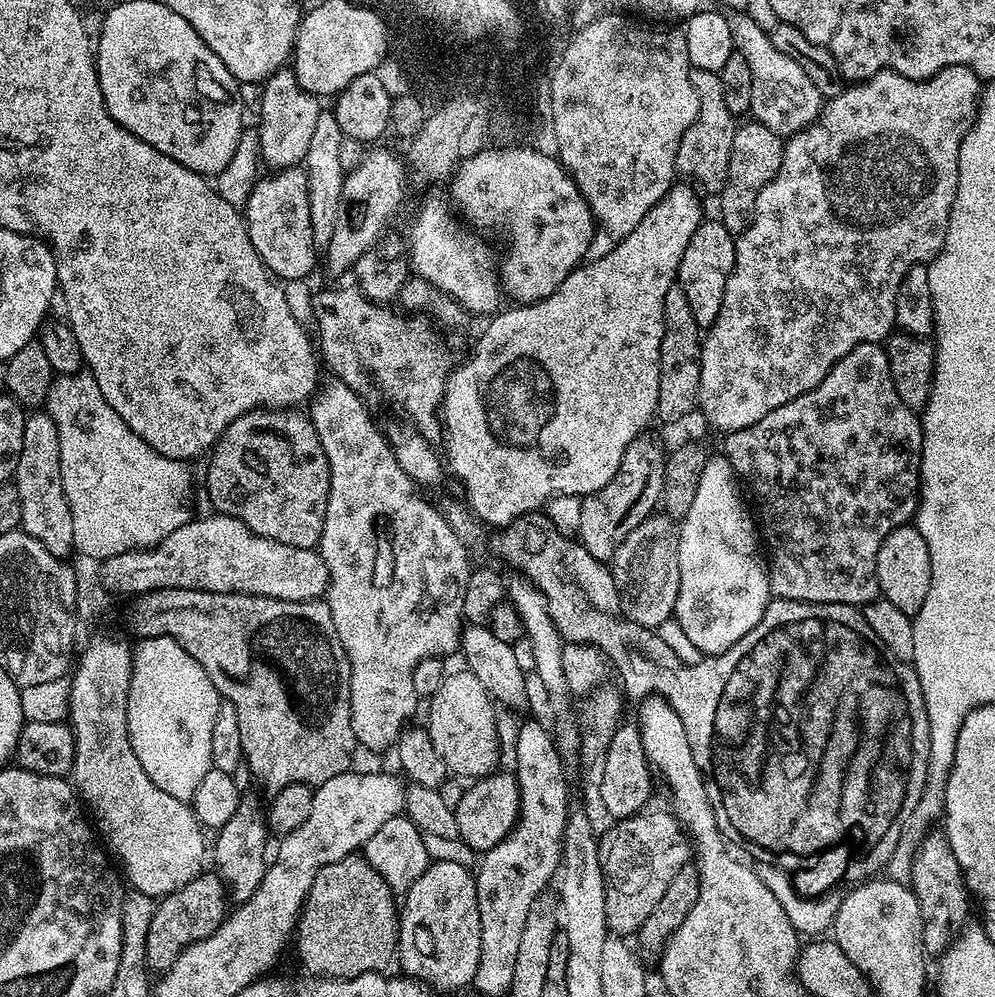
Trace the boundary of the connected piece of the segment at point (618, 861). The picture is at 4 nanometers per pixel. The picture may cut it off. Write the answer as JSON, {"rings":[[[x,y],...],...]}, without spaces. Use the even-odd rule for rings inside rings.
{"rings":[[[664,812],[644,815],[619,819],[599,837],[599,862],[607,882],[607,929],[618,936],[633,935],[639,931],[654,907],[658,906],[671,879],[691,857],[689,837],[675,815]]]}

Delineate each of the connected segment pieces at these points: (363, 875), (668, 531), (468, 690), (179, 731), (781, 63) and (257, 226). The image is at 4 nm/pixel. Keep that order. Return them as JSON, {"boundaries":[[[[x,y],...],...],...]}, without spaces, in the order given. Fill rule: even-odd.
{"boundaries":[[[[353,854],[318,870],[294,936],[294,948],[296,944],[305,973],[352,980],[356,975],[379,972],[387,969],[391,960],[393,963],[399,938],[397,897],[363,855]]],[[[653,514],[643,520],[626,538],[626,542],[617,550],[616,555],[610,561],[613,576],[616,577],[616,585],[620,588],[620,595],[624,611],[634,622],[638,622],[641,629],[655,630],[662,622],[673,619],[678,602],[678,590],[680,589],[680,571],[678,570],[678,554],[674,551],[678,528],[673,521],[663,514]]],[[[461,670],[445,675],[441,688],[427,701],[428,721],[426,727],[430,734],[430,742],[434,742],[434,750],[446,762],[449,773],[460,778],[483,778],[497,771],[496,763],[500,760],[500,728],[496,725],[496,708],[493,697],[488,695],[488,689],[474,678],[474,674]]],[[[164,638],[159,642],[135,645],[128,691],[128,737],[130,746],[134,746],[134,754],[138,754],[138,762],[142,762],[142,770],[150,774],[150,782],[154,782],[158,790],[166,790],[166,794],[179,800],[191,801],[202,778],[206,778],[212,767],[212,735],[221,703],[222,697],[214,682],[210,682],[206,670],[202,670],[202,666],[198,666],[198,662],[194,662],[175,640]]],[[[736,12],[729,20],[735,51],[749,63],[750,76],[754,78],[751,117],[782,138],[787,138],[816,120],[824,105],[824,97],[800,65],[774,46],[771,35],[766,30],[764,32],[752,17],[744,15],[748,14]]],[[[297,166],[282,168],[268,175],[272,176],[265,180],[264,177],[257,179],[248,203],[242,209],[244,223],[248,226],[250,242],[265,269],[281,281],[300,280],[315,270],[318,255],[314,230],[310,226],[308,173]]]]}

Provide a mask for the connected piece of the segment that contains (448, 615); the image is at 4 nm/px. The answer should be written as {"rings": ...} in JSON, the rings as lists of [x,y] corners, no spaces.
{"rings":[[[335,378],[325,379],[319,385],[318,391],[310,401],[310,419],[318,438],[322,442],[322,450],[326,450],[326,458],[330,466],[330,494],[326,510],[326,522],[322,530],[322,538],[318,545],[318,553],[328,567],[329,578],[326,591],[326,602],[330,606],[330,614],[334,618],[334,630],[338,630],[338,638],[346,650],[346,658],[350,662],[350,710],[352,711],[352,725],[356,735],[356,743],[361,749],[369,748],[372,752],[384,752],[388,747],[399,741],[400,733],[404,731],[408,720],[416,712],[418,699],[414,690],[414,670],[423,659],[436,657],[448,658],[451,652],[455,653],[460,646],[460,634],[464,631],[466,619],[463,610],[463,600],[466,598],[467,583],[474,571],[474,563],[468,557],[469,545],[462,543],[458,534],[444,520],[443,511],[439,507],[427,504],[418,493],[417,485],[398,466],[398,458],[394,458],[391,448],[388,447],[388,438],[383,431],[376,429],[372,416],[368,413],[366,405],[360,401],[361,393],[351,388],[346,382]]]}

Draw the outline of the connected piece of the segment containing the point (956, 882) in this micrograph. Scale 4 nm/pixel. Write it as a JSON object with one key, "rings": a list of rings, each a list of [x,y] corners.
{"rings":[[[933,831],[921,843],[914,861],[910,887],[916,893],[920,903],[920,916],[924,919],[924,951],[929,957],[939,957],[952,943],[957,931],[955,928],[959,926],[960,919],[968,908],[968,900],[970,904],[970,893],[964,883],[964,873],[960,871],[958,858],[954,858],[943,831]]]}

